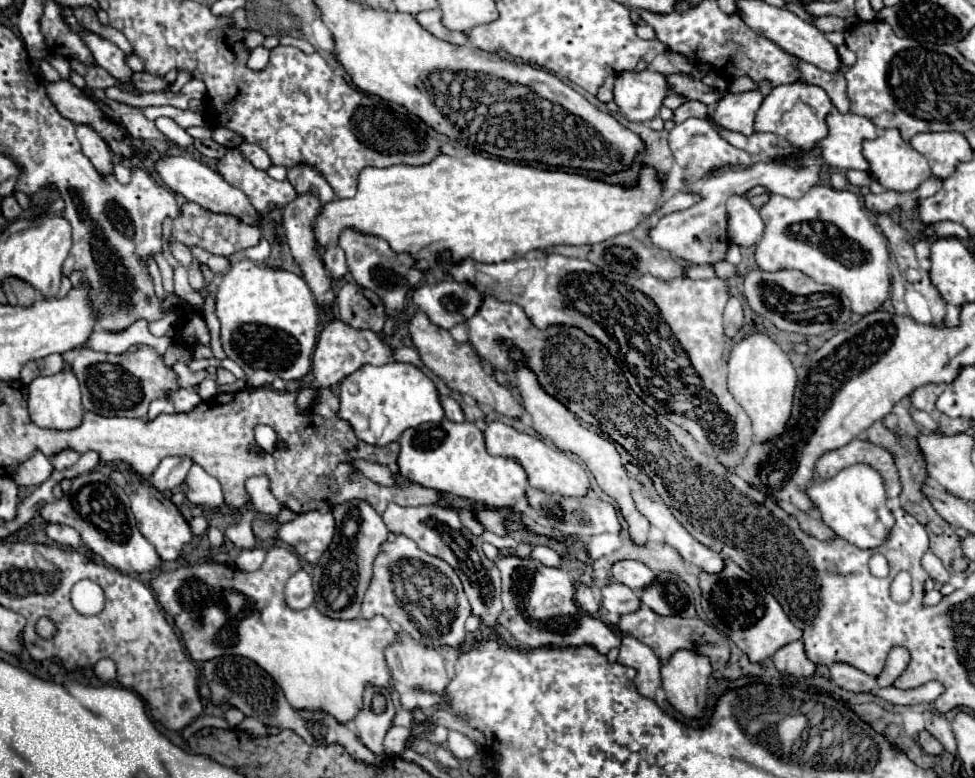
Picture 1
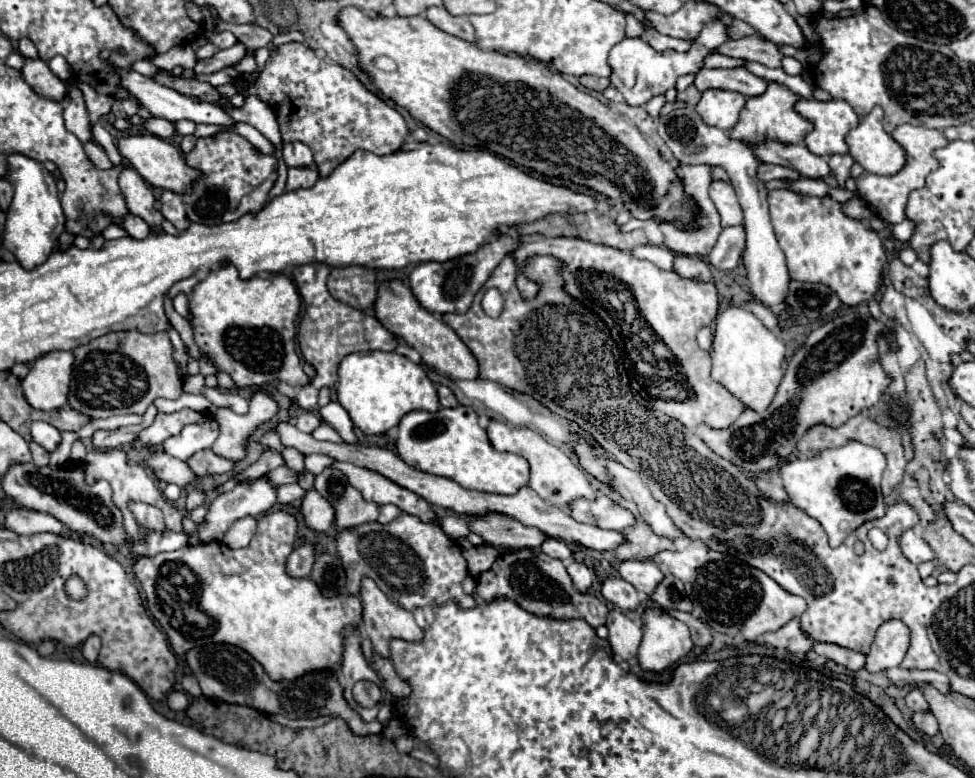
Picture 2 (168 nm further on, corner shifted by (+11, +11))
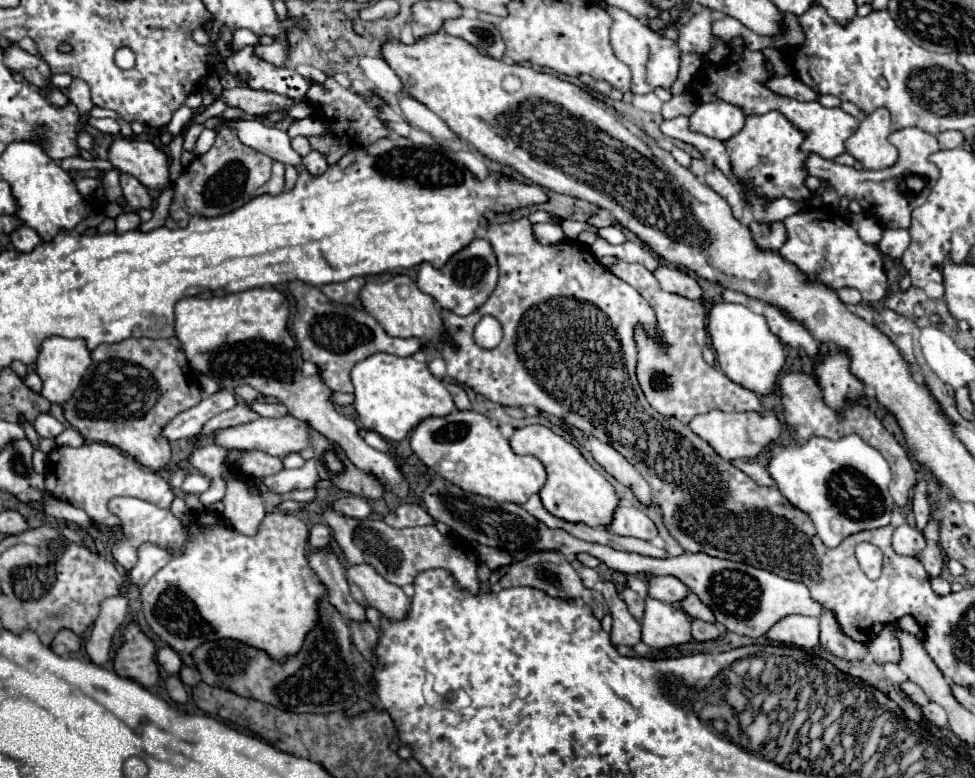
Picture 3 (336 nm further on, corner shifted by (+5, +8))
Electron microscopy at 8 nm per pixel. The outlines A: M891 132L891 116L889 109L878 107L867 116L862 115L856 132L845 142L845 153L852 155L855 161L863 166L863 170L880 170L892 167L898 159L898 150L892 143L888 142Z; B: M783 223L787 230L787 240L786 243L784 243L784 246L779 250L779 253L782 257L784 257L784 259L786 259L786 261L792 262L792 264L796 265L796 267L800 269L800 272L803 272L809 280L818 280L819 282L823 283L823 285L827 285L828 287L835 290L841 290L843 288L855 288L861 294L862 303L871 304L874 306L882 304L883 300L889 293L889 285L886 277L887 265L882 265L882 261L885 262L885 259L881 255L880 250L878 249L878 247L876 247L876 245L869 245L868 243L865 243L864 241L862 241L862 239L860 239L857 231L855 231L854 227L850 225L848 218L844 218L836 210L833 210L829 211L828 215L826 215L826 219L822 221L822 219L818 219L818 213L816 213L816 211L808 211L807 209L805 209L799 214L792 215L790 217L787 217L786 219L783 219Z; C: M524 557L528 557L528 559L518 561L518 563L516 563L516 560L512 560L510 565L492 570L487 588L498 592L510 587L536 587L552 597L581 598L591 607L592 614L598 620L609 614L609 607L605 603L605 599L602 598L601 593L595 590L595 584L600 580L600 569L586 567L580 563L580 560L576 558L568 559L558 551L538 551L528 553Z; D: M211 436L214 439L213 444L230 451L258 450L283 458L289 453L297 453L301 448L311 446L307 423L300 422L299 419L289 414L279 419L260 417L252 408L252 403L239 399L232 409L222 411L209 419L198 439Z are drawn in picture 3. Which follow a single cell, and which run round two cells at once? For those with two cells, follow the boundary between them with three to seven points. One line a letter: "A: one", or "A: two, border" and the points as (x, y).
A: one
B: one
C: two, border (568, 559), (571, 567), (582, 582), (587, 587), (594, 588)
D: two, border (259, 417), (242, 424), (221, 427), (210, 435)

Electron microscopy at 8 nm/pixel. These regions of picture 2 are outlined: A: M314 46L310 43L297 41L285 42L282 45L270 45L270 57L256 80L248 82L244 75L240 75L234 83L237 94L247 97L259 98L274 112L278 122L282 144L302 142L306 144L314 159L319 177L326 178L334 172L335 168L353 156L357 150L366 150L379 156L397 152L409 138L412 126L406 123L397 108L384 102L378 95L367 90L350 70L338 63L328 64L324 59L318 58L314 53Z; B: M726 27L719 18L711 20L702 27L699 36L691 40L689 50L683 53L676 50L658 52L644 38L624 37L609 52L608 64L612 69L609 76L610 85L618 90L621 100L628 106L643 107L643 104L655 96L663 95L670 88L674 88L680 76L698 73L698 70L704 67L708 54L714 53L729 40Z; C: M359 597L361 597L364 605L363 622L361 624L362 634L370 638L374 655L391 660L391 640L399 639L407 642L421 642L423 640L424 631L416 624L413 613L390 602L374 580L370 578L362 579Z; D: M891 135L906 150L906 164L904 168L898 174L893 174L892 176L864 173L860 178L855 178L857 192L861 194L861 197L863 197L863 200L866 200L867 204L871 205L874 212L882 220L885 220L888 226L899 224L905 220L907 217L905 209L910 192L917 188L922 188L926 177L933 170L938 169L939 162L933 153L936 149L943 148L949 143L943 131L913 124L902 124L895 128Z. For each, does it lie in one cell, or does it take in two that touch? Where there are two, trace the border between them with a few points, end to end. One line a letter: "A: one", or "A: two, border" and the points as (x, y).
A: one
B: one
C: one
D: one

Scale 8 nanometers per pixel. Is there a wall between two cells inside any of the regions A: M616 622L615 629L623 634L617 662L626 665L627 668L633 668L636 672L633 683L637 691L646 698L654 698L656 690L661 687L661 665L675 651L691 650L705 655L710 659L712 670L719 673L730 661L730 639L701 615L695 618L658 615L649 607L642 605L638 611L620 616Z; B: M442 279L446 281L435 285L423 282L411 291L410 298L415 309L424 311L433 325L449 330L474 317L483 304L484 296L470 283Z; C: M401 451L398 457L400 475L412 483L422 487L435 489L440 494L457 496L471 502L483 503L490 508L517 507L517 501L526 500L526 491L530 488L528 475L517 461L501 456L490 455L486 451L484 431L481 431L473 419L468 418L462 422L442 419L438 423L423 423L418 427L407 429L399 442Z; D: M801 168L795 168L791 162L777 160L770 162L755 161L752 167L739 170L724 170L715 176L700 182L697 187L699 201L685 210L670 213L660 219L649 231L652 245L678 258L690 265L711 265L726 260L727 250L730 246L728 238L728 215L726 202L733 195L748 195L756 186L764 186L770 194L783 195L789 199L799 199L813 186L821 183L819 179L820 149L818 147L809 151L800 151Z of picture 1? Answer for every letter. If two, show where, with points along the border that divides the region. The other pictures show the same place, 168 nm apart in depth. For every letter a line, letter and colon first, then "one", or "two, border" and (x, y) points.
A: two, border (623, 634), (628, 633), (635, 636), (646, 644), (662, 662)
B: one
C: one
D: one

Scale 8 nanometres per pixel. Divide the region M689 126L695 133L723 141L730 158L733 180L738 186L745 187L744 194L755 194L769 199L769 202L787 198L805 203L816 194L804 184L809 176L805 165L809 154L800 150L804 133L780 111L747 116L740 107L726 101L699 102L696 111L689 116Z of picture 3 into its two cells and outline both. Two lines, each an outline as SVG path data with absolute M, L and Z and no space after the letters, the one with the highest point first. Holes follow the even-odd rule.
M726 101L699 102L696 111L689 116L689 126L695 133L707 135L712 137L712 139L726 141L726 139L730 139L732 135L736 135L744 127L746 116L740 110L740 107L736 107L732 103L726 103Z
M780 111L746 116L745 125L730 139L723 141L730 158L733 180L745 187L744 194L755 194L769 202L780 198L807 202L816 194L804 184L809 176L805 165L809 154L800 150L804 133L796 129Z

